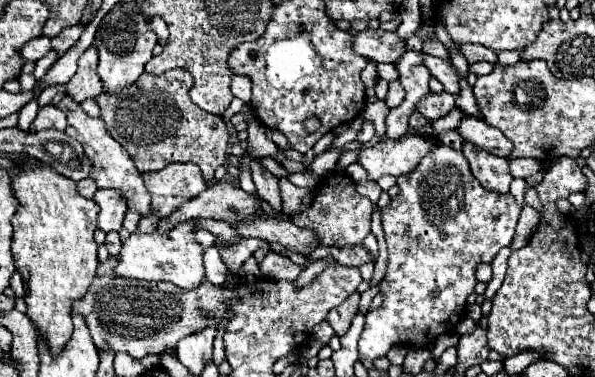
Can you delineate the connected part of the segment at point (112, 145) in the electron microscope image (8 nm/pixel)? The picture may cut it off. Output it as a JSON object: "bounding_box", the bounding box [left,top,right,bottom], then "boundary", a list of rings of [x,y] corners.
{"bounding_box":[57,96,151,218],"boundary":[[[63,96],[63,100],[57,104],[57,108],[63,110],[65,116],[67,116],[67,130],[65,130],[65,134],[69,134],[75,140],[79,140],[83,144],[83,148],[85,148],[85,154],[93,162],[93,168],[91,168],[89,176],[95,180],[95,184],[99,188],[113,188],[113,190],[123,192],[127,208],[129,210],[137,210],[145,218],[149,214],[149,202],[151,202],[151,198],[149,198],[147,188],[143,184],[141,172],[135,168],[135,164],[131,160],[131,154],[115,138],[111,138],[111,134],[107,132],[107,126],[101,122],[101,118],[89,116],[81,108],[81,104],[75,102],[73,98]]]}

